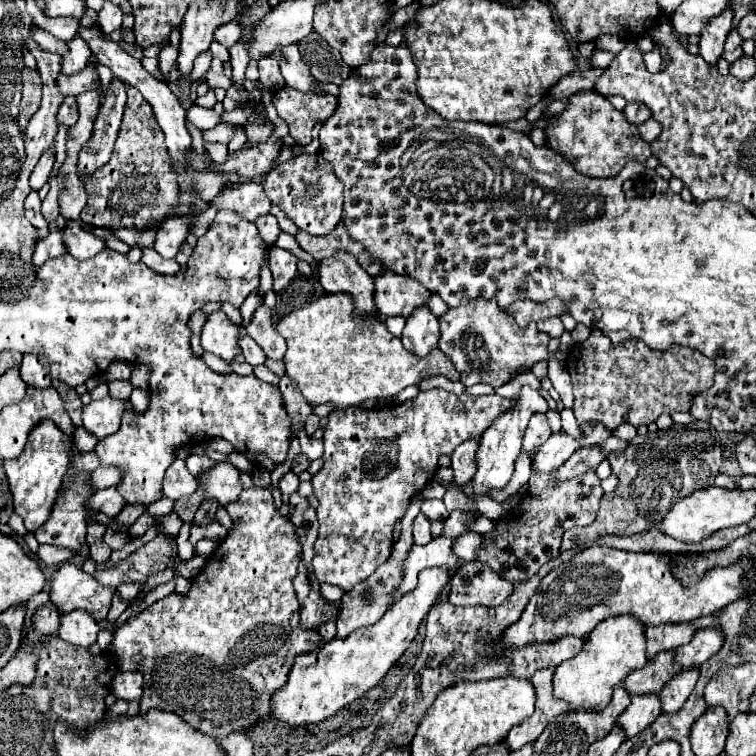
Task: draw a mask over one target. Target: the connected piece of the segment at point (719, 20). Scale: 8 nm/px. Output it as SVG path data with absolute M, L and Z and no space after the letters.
M725 8L719 16L711 18L705 28L701 30L701 40L699 40L699 54L703 56L703 60L707 64L717 64L723 52L723 44L725 38L731 30L731 20L733 20L733 12L729 8Z

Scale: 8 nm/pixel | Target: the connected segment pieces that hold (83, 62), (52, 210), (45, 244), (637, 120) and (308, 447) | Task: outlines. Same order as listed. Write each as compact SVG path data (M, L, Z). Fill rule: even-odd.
M79 36L71 38L67 44L69 44L69 52L63 56L63 74L73 74L87 66L89 46Z
M53 178L51 180L51 190L47 194L47 198L43 200L43 206L41 206L41 212L43 212L43 218L53 224L59 216L59 208L57 208L57 194L59 194L59 180Z
M51 232L45 240L37 242L35 254L33 254L33 264L35 268L41 268L49 258L57 258L65 254L65 246L61 244L61 232Z
M629 102L623 112L625 112L627 120L629 120L631 124L637 124L637 126L651 118L651 110L649 110L645 104L639 104L639 102Z
M302 424L301 430L298 434L301 453L305 454L310 460L316 460L323 455L323 443L321 440L316 440L308 436Z

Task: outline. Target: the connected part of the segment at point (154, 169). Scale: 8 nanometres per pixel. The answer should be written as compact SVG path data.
M129 86L127 92L125 116L111 160L89 176L87 194L89 200L81 212L81 222L107 228L119 240L139 248L153 248L157 224L167 218L173 204L177 204L177 180L173 180L167 162L163 132L153 116L153 108L149 108L149 102L133 86Z

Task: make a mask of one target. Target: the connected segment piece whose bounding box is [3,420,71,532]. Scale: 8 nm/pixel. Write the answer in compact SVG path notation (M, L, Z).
M45 420L37 424L37 428L29 434L23 454L17 460L3 462L9 490L13 494L13 512L23 518L27 532L35 532L49 520L51 508L57 498L57 490L61 486L61 478L69 464L69 452L71 438L65 436L51 420Z

